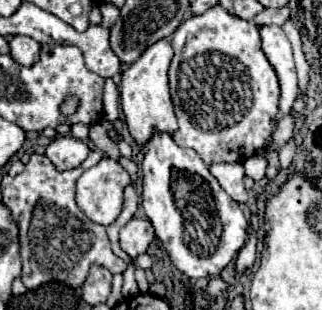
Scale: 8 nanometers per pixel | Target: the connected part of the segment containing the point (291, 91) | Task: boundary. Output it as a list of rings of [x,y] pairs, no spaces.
[[[263,26],[263,28],[259,28],[259,32],[261,32],[261,40],[263,40],[263,52],[265,52],[267,60],[271,62],[271,66],[279,78],[279,84],[281,84],[279,108],[283,114],[287,114],[287,112],[291,112],[293,100],[299,94],[297,70],[295,70],[291,44],[279,26]]]

